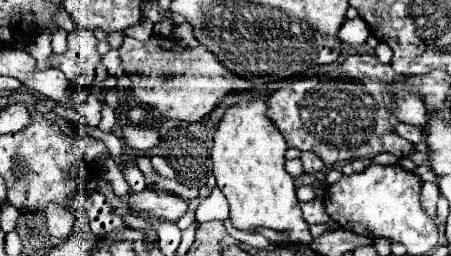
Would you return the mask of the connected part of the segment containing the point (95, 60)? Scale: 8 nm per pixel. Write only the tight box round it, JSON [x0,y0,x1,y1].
[51,27,101,89]

